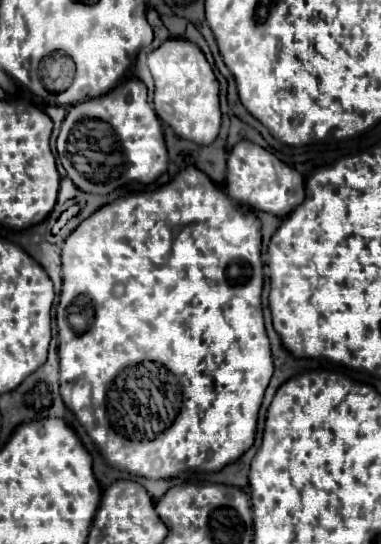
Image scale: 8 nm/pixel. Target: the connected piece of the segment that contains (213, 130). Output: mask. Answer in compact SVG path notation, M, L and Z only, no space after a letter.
M168 38L162 46L148 54L148 68L154 76L154 110L158 118L186 140L208 146L216 140L220 130L218 80L202 50L186 38Z

